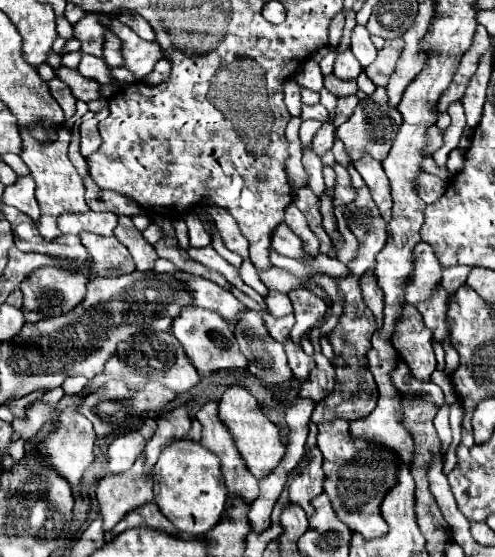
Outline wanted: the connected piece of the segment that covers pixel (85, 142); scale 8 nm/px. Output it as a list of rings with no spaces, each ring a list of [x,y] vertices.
[[[87,119],[81,123],[79,127],[79,133],[81,133],[81,155],[87,157],[91,155],[93,151],[99,149],[101,145],[101,137],[99,137],[99,131],[97,131],[97,119]]]

